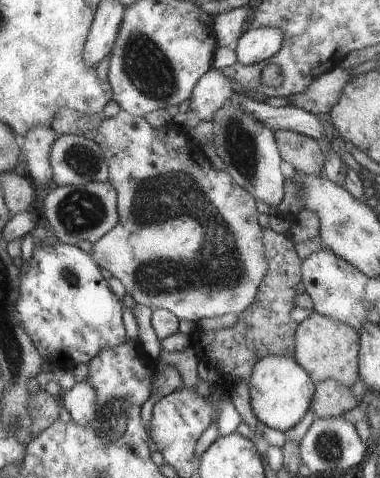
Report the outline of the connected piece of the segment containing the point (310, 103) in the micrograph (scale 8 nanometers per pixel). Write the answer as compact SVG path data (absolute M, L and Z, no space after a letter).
M336 65L320 78L316 78L301 94L288 97L288 106L316 115L330 114L331 108L340 101L341 93L352 77L354 76L350 75L350 70Z

